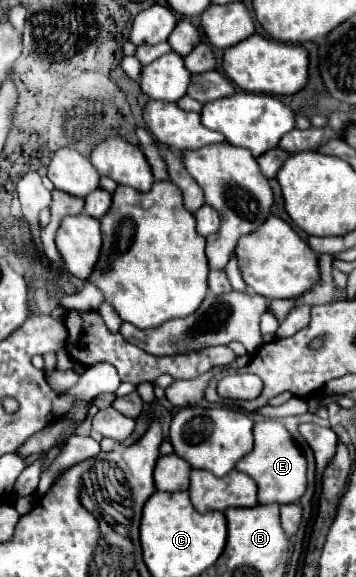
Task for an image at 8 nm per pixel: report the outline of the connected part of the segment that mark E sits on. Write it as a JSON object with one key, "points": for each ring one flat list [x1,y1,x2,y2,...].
{"points":[[259,421,259,423,255,423,253,435,255,435,253,451,247,453,241,461,237,461,235,469,253,477,253,481,257,483,259,505,297,503,299,497,307,489,307,479,305,479,307,463,305,463,305,457,301,455,301,451,297,449,295,441,291,439,287,429,279,421]]}

